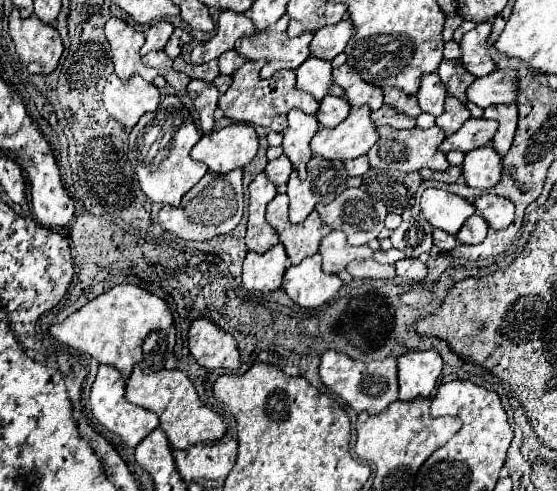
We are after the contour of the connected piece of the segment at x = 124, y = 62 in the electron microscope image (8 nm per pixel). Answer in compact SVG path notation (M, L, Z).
M111 17L105 23L105 35L111 45L111 55L115 63L115 73L127 81L133 73L141 75L145 81L153 81L159 73L151 67L145 67L141 63L139 49L145 43L145 35L131 25L127 25L123 19Z

